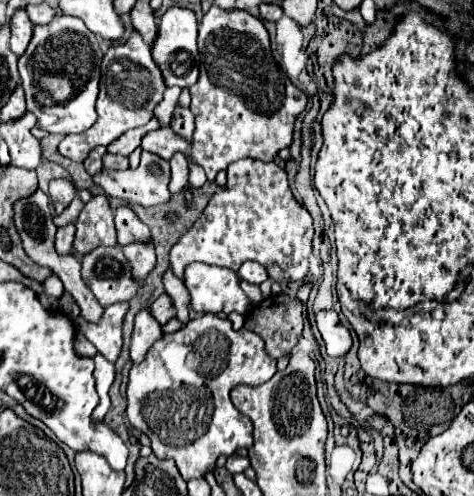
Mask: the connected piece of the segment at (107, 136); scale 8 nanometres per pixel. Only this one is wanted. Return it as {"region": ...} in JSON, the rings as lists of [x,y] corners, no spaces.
{"region":[[[131,30],[131,36],[127,42],[111,44],[107,54],[101,62],[101,92],[97,98],[97,122],[79,134],[69,134],[59,144],[59,152],[75,162],[83,162],[87,154],[103,144],[109,146],[113,140],[117,140],[121,134],[125,134],[131,128],[143,126],[153,116],[153,108],[163,100],[165,82],[161,76],[161,70],[155,66],[151,58],[151,46],[143,40],[139,30]]]}

